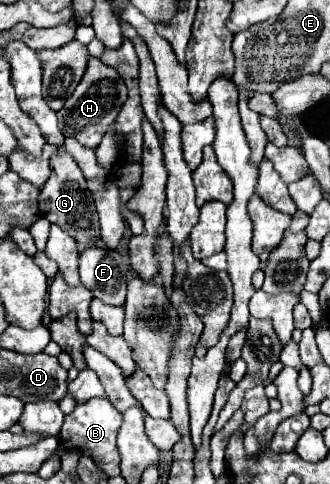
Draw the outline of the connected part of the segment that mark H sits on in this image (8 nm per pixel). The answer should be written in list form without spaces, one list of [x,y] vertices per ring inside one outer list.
[[[88,58],[88,68],[76,86],[74,94],[66,100],[64,108],[58,112],[58,128],[64,136],[76,138],[86,148],[96,148],[100,140],[104,138],[104,132],[108,132],[110,124],[116,120],[122,104],[126,102],[126,86],[120,78],[120,74],[102,64],[98,58]]]

